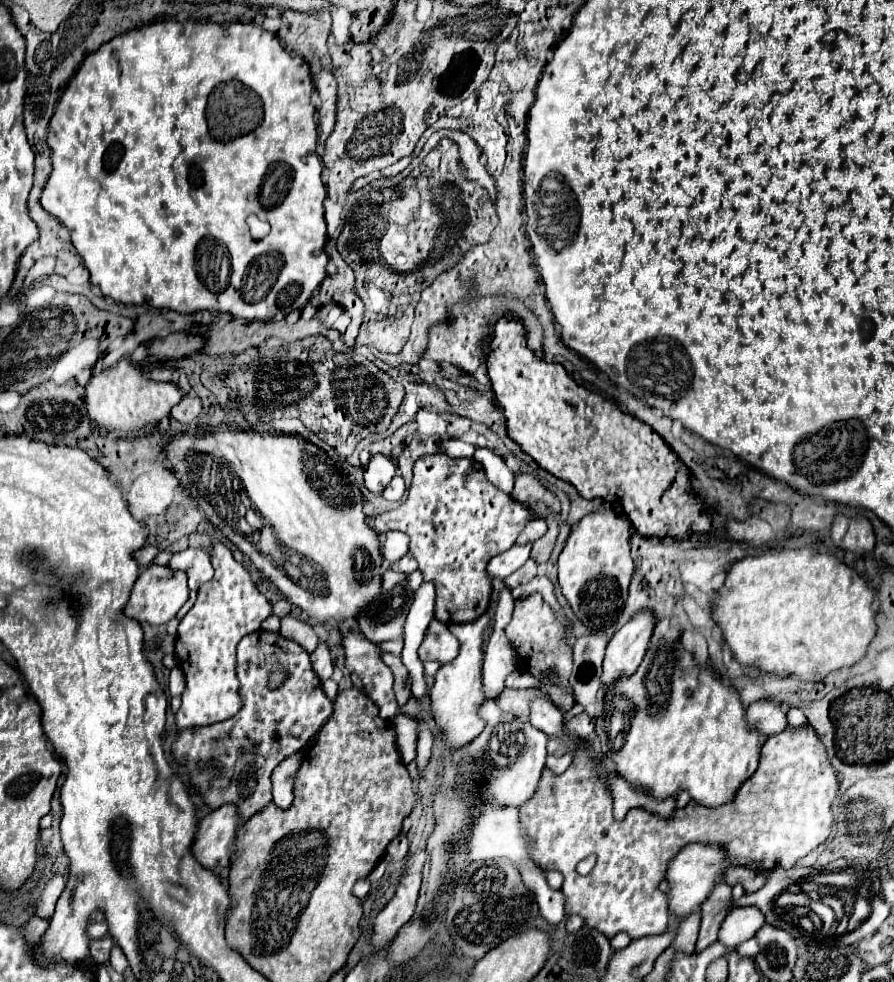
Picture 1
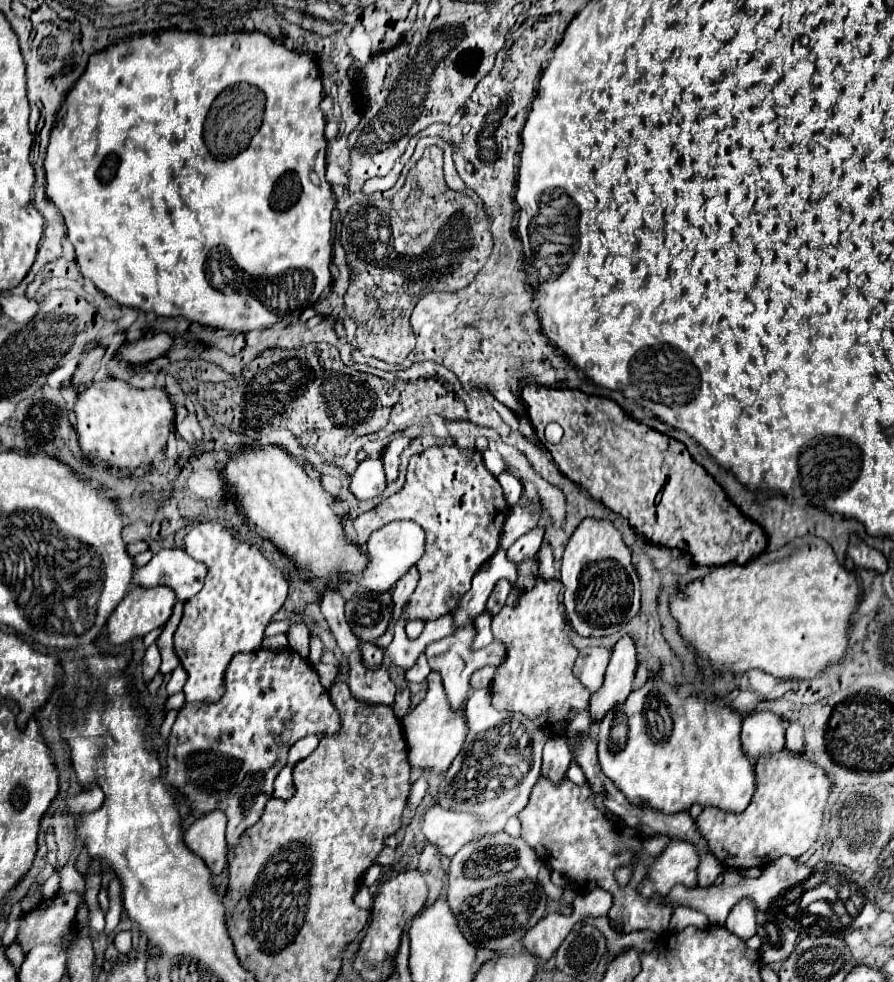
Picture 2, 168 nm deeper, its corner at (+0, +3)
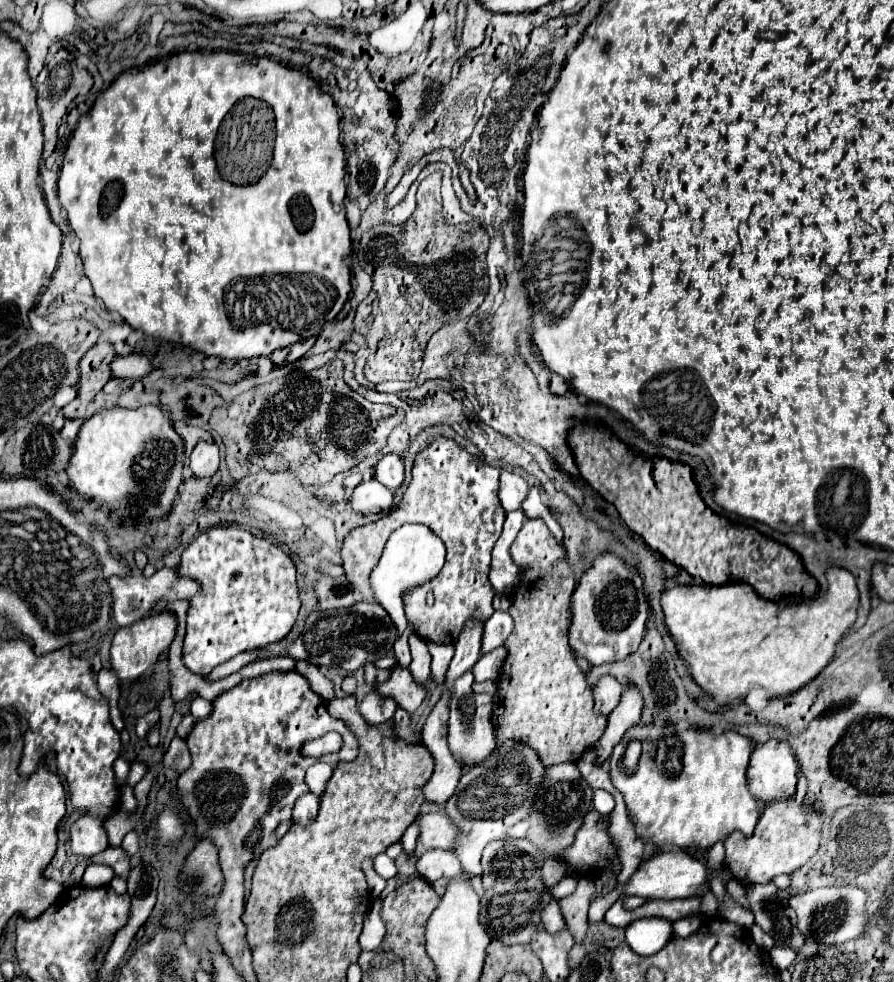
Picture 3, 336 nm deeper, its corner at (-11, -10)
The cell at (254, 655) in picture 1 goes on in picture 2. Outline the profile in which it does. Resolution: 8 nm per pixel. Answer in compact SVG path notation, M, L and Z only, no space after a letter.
M257 649L253 653L237 653L227 671L225 671L225 693L221 695L221 699L217 699L215 703L185 703L179 713L177 713L177 719L173 723L173 729L171 729L171 737L169 737L169 743L167 743L167 783L175 789L179 789L179 793L189 801L189 807L191 807L191 813L195 817L203 817L205 813L211 813L215 809L223 811L227 815L227 847L233 849L241 835L253 827L253 823L257 823L257 819L261 819L263 815L263 809L265 809L265 803L273 797L273 781L277 777L277 773L287 765L287 753L289 753L289 747L303 739L305 735L317 735L317 737L323 737L323 735L337 735L337 731L341 729L341 717L337 715L337 709L333 707L325 687L319 683L319 677L317 673L313 671L313 667L309 667L309 663L305 659L301 659L295 651L287 649L283 653L273 653L273 651L267 651L267 649Z

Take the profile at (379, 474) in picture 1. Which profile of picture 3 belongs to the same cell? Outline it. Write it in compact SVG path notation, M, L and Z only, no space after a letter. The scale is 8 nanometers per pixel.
M376 478L358 484L350 498L350 506L354 508L354 512L360 514L386 512L392 508L392 502L394 502L394 492L388 490L384 484L380 484Z

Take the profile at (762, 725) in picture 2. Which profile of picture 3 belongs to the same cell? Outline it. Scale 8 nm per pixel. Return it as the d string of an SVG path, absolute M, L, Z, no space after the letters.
M770 738L764 744L756 744L748 766L748 788L758 802L782 800L796 792L796 774L800 766L786 740Z

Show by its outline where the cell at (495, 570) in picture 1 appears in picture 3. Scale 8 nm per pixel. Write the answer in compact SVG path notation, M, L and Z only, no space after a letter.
M470 618L454 648L456 648L456 654L450 662L450 668L446 672L446 688L452 692L452 680L456 680L460 674L464 674L466 670L470 670L476 660L480 658L480 646L482 646L482 634L484 634L484 622L478 620L478 618Z

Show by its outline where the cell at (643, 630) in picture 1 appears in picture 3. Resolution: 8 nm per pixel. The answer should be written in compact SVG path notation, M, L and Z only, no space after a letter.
M630 684L630 686L626 686L626 690L622 694L620 704L612 710L612 714L608 714L608 724L606 724L604 736L594 746L598 762L604 762L612 754L614 746L622 740L622 736L630 728L630 724L640 722L640 712L642 712L642 694L638 688L634 688Z

